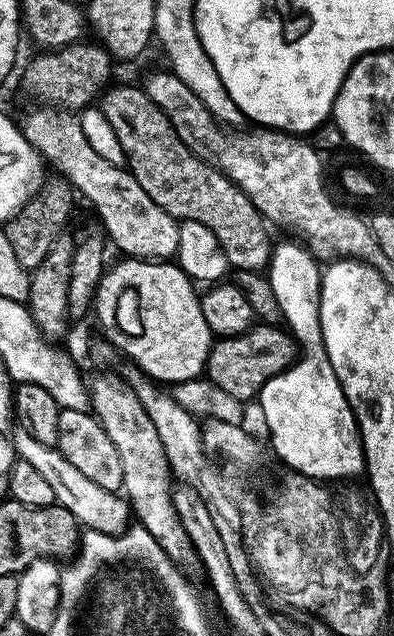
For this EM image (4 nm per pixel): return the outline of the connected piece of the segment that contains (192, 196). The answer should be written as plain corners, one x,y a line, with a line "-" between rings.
110,85
104,91
99,102
99,109
107,116
107,124
115,128
115,136
119,139
119,144
123,144
127,169
135,176
135,180
139,180
143,192
147,192
147,196
151,196
151,200
155,200
155,204
159,204
159,208
163,208
163,212
167,212
171,217
186,222
198,222
211,228
211,232
215,232
227,256
230,267
237,270
264,271
269,264
271,241
269,242
269,234
265,231
267,223
260,212
253,207
251,200
217,167
209,165
202,158
196,158
190,152
187,144
179,140
171,120
163,116
159,104
155,104
155,100
151,100
151,96
147,96
140,85
115,85

